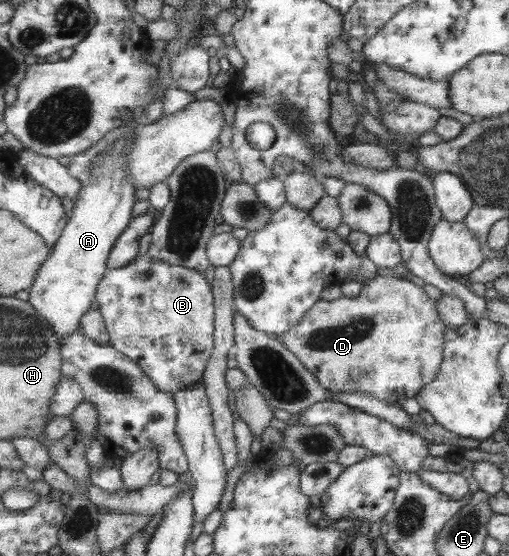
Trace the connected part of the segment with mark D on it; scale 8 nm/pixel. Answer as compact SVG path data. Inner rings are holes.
M376 276L374 279L370 279L363 286L362 293L355 298L342 296L336 300L326 301L320 300L307 315L304 316L303 321L300 322L298 327L291 329L288 333L285 333L280 337L280 340L284 342L290 348L290 351L294 352L294 355L300 359L301 363L307 367L307 369L316 375L320 384L330 392L340 393L368 393L368 395L374 395L378 401L386 403L386 405L402 405L404 401L408 399L415 399L420 391L425 386L433 383L440 373L442 363L445 359L445 331L448 325L443 322L439 314L439 308L437 307L437 301L430 299L428 293L418 285L415 285L410 280L400 277L385 277Z

